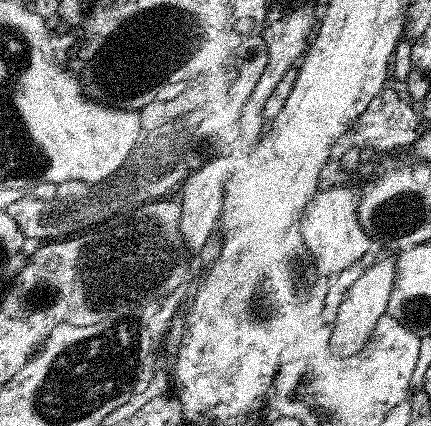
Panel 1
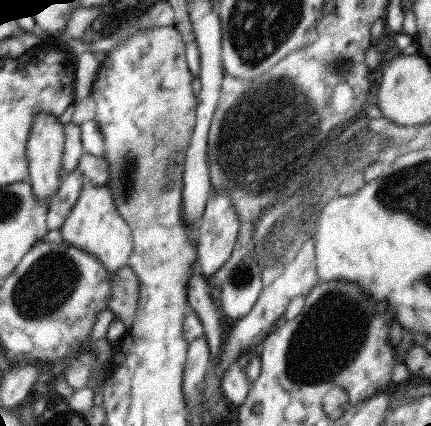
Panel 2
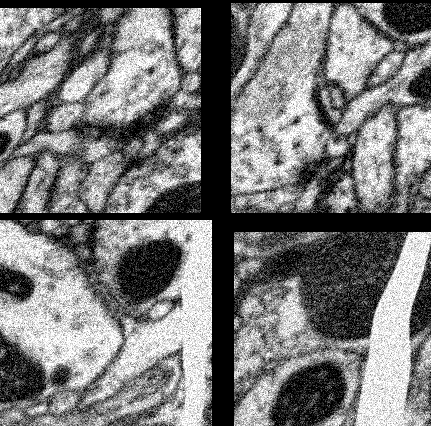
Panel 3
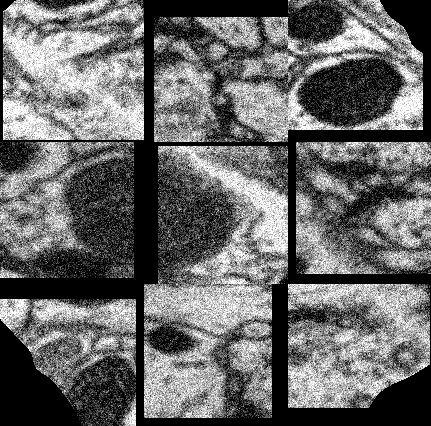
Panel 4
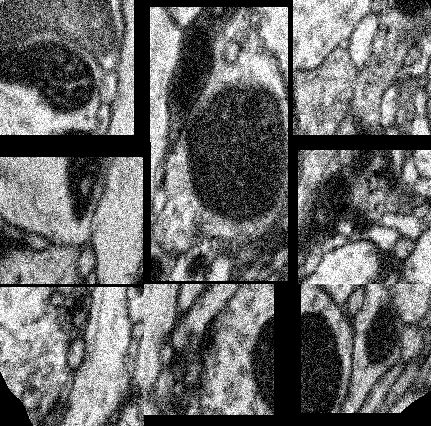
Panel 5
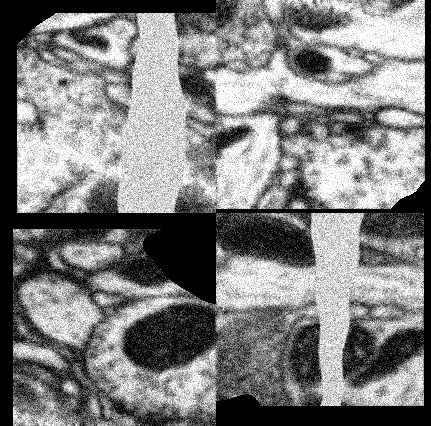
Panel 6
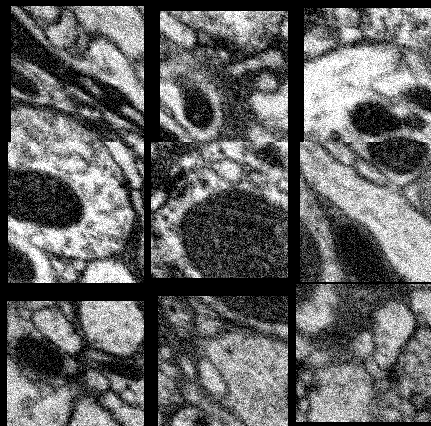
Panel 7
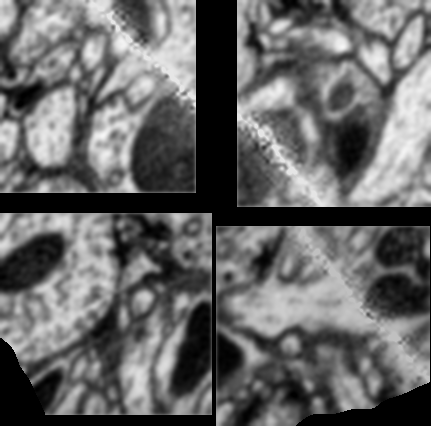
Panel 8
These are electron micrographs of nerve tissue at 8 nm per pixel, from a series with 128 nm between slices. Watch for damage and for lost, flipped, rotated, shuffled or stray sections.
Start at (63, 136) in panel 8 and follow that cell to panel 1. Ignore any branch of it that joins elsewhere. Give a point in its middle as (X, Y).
(330, 227)

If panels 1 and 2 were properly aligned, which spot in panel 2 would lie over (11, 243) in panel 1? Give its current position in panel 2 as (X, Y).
(389, 106)

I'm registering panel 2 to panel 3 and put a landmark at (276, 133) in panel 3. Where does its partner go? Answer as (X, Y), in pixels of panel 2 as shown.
(142, 104)

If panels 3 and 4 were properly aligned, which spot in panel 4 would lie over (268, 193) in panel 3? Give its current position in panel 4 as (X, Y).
(112, 47)

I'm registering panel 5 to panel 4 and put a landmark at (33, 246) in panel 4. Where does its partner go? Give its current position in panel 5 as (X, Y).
(211, 37)

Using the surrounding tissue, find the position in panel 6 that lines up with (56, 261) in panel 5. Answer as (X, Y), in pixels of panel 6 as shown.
(293, 151)

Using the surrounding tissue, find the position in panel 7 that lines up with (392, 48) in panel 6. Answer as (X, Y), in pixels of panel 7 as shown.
(128, 79)

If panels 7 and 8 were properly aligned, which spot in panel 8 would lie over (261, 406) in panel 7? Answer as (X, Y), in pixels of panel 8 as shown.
(176, 17)

